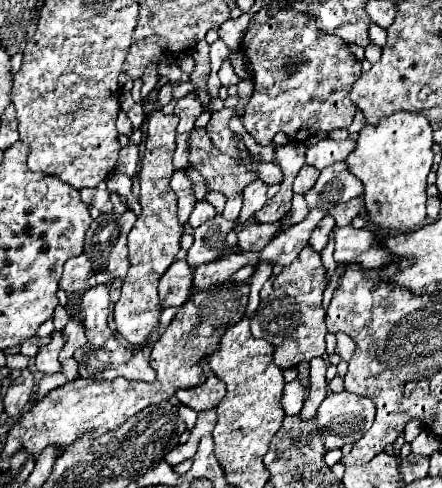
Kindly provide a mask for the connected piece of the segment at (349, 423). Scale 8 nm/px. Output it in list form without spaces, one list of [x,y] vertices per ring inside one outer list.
[[[328,393],[316,411],[316,425],[326,449],[356,443],[374,421],[374,403],[354,393]]]

